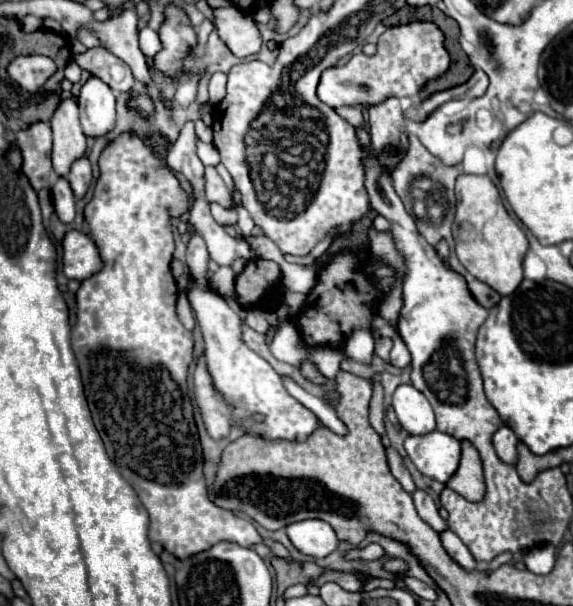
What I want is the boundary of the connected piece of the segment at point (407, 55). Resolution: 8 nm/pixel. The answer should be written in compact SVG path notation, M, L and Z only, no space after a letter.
M412 21L406 25L388 27L376 45L372 57L364 53L352 55L342 67L326 69L320 77L318 97L330 107L362 107L370 109L390 97L414 97L432 79L442 77L450 67L450 55L444 47L444 33L430 21Z

